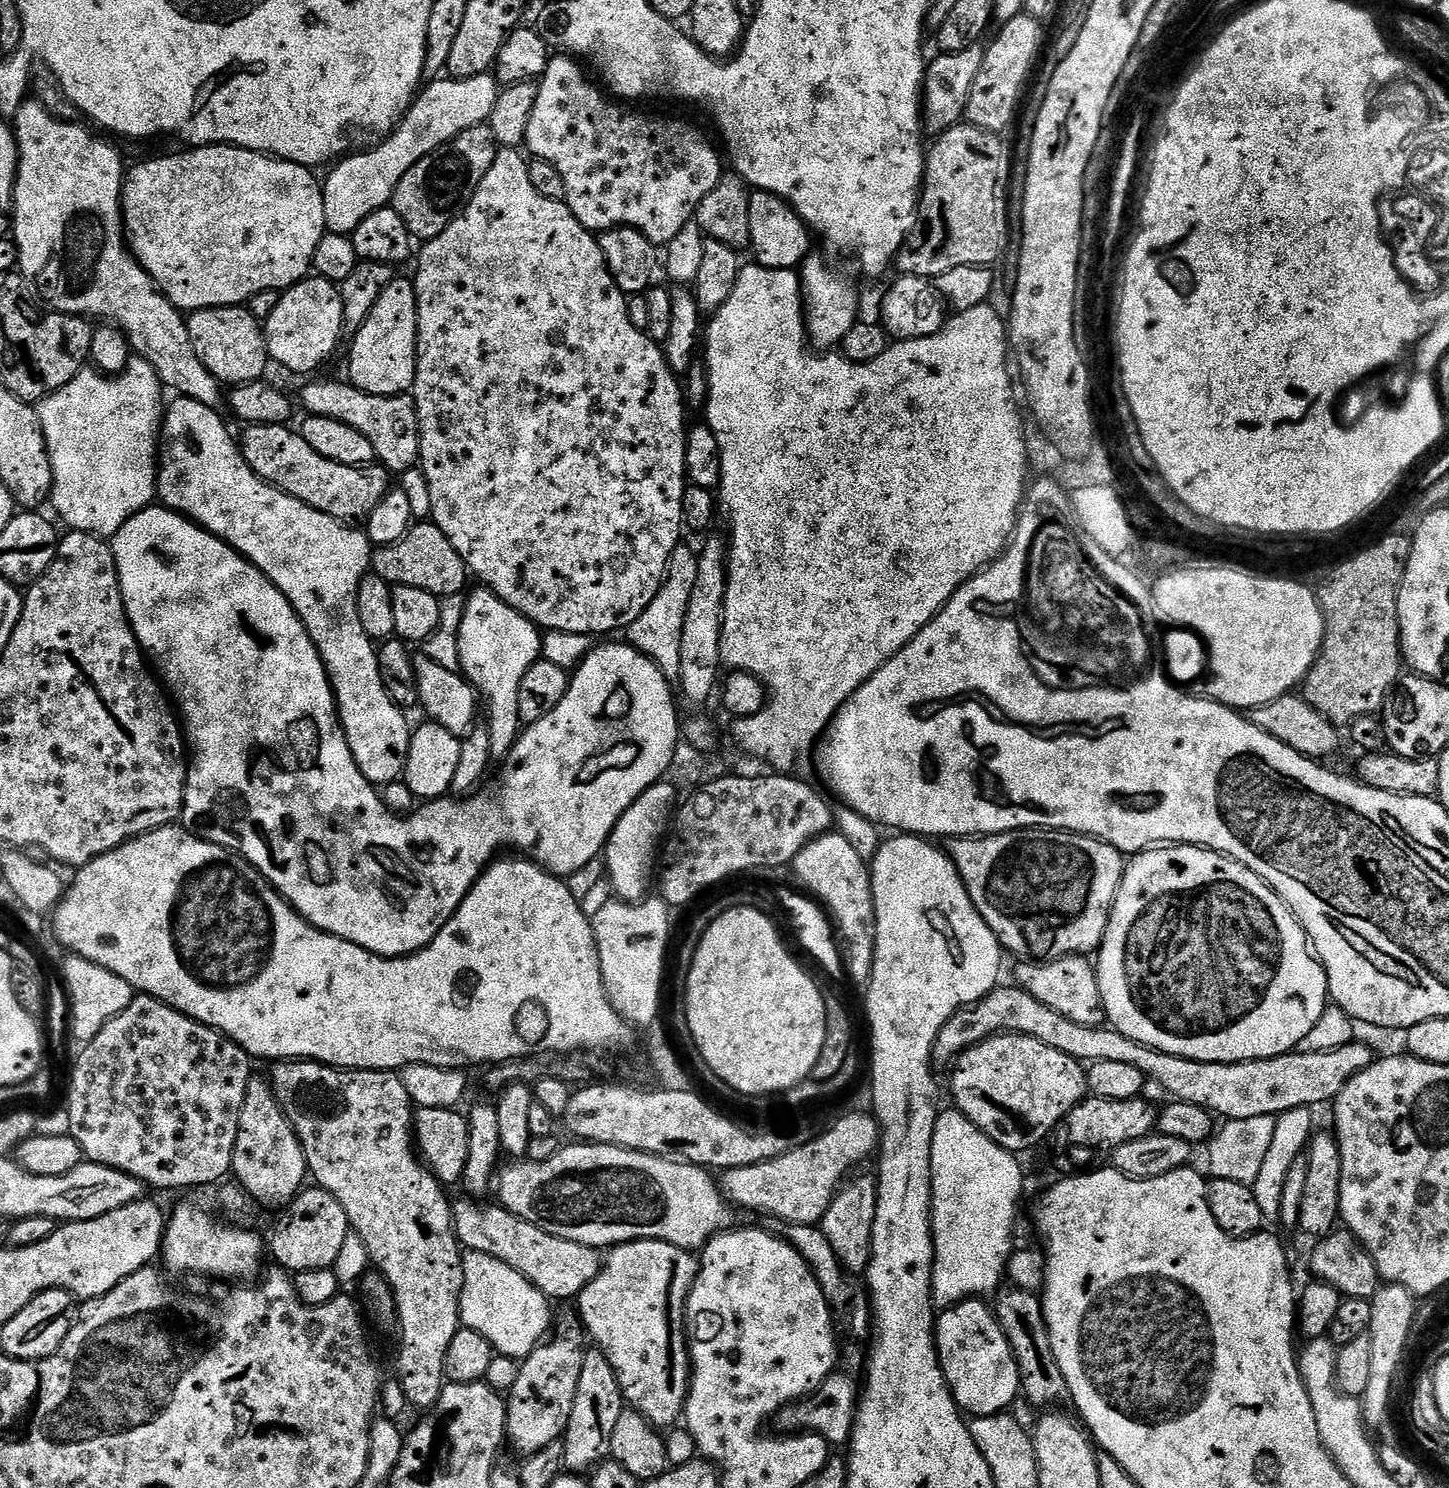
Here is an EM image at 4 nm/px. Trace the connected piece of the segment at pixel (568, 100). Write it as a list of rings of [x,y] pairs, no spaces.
[[[556,54],[549,59],[544,75],[536,84],[538,98],[534,102],[534,114],[530,114],[530,126],[526,126],[524,144],[532,151],[531,155],[535,159],[550,162],[550,166],[554,166],[554,170],[558,170],[558,174],[562,174],[562,182],[566,182],[564,200],[574,214],[574,218],[578,218],[578,222],[582,222],[582,226],[589,232],[599,234],[611,228],[633,228],[642,233],[652,245],[667,246],[671,240],[678,238],[678,230],[682,230],[695,217],[696,208],[702,202],[702,198],[706,198],[706,194],[710,194],[710,190],[714,190],[714,186],[718,186],[722,175],[720,156],[708,145],[707,138],[698,129],[691,128],[690,125],[683,124],[680,120],[667,120],[664,116],[647,116],[644,112],[635,112],[632,109],[635,107],[625,106],[623,103],[609,98],[603,91],[600,93],[588,81],[587,74],[579,66],[581,67],[573,57],[567,54]]]

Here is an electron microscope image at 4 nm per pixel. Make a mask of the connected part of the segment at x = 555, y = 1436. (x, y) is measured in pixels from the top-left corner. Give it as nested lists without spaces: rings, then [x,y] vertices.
[[[575,1315],[564,1316],[561,1320],[559,1317],[554,1328],[554,1336],[555,1332],[556,1340],[549,1339],[541,1343],[522,1361],[518,1382],[514,1382],[511,1392],[506,1396],[508,1409],[506,1440],[510,1448],[512,1444],[513,1450],[521,1452],[520,1456],[524,1458],[533,1456],[538,1450],[557,1443],[563,1437],[570,1422],[570,1410],[574,1410],[574,1394],[578,1394],[578,1374],[582,1374],[582,1358],[586,1351],[585,1345],[582,1346],[580,1343],[586,1340],[586,1333]]]

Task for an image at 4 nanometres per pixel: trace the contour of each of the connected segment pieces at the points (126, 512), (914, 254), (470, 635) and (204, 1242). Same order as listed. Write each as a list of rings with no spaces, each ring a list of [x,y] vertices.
[[[132,358],[129,359],[128,364],[125,365],[122,371],[115,374],[105,374],[95,367],[85,366],[77,376],[70,378],[70,382],[66,382],[66,386],[62,386],[56,392],[52,392],[49,396],[39,401],[38,411],[40,413],[44,437],[46,438],[46,446],[50,454],[50,466],[52,467],[50,508],[53,508],[60,515],[61,521],[59,520],[59,523],[61,525],[63,525],[62,523],[69,524],[67,527],[73,532],[85,532],[91,536],[111,538],[116,535],[116,532],[131,516],[149,507],[157,499],[156,469],[158,467],[158,441],[166,411],[166,399],[164,400],[164,395],[166,395],[166,389],[160,383],[154,366],[150,366],[150,362],[146,362],[142,358]]]
[[[961,122],[949,132],[941,132],[935,137],[936,145],[931,145],[924,162],[924,186],[920,193],[920,206],[916,213],[916,225],[909,232],[904,247],[896,254],[895,267],[905,276],[926,276],[935,278],[938,274],[946,274],[946,270],[954,270],[957,266],[992,266],[1004,255],[1005,248],[1010,243],[1010,233],[1008,234],[1008,204],[1010,205],[1010,195],[1008,189],[1008,179],[1014,167],[1014,156],[1003,144],[1001,137],[994,132],[987,132],[981,128],[975,128],[973,124]]]
[[[480,586],[477,589],[477,592],[467,593],[461,628],[457,632],[459,671],[476,689],[483,707],[484,704],[488,707],[486,727],[490,734],[490,754],[493,761],[503,762],[522,731],[518,686],[522,686],[526,670],[541,659],[542,632],[531,620],[518,614],[518,610],[506,606],[506,602],[495,596],[491,588]]]
[[[180,1204],[170,1212],[162,1245],[163,1267],[169,1273],[197,1272],[200,1276],[217,1276],[220,1280],[228,1280],[224,1282],[248,1282],[259,1277],[262,1272],[260,1259],[266,1256],[265,1241],[264,1244],[260,1241],[258,1233],[240,1228],[244,1226],[233,1226],[205,1208],[199,1208],[196,1204]]]

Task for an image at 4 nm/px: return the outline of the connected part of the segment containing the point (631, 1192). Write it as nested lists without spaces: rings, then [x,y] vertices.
[[[572,1142],[569,1148],[568,1145],[561,1147],[560,1152],[554,1154],[554,1158],[546,1158],[546,1162],[508,1162],[508,1165],[506,1164],[499,1169],[498,1179],[494,1184],[495,1195],[500,1195],[500,1200],[498,1200],[499,1207],[508,1212],[513,1212],[518,1218],[522,1218],[542,1230],[546,1230],[546,1234],[554,1234],[558,1238],[569,1240],[570,1242],[578,1242],[582,1246],[608,1250],[618,1244],[628,1244],[632,1240],[665,1240],[679,1248],[700,1250],[713,1236],[720,1235],[731,1225],[728,1224],[732,1220],[731,1214],[728,1213],[730,1205],[725,1200],[724,1193],[720,1191],[717,1177],[715,1175],[712,1177],[711,1174],[713,1175],[713,1173],[707,1167],[699,1164],[686,1164],[683,1160],[675,1158],[635,1152],[629,1148],[619,1148],[609,1144],[589,1144],[587,1142]]]

